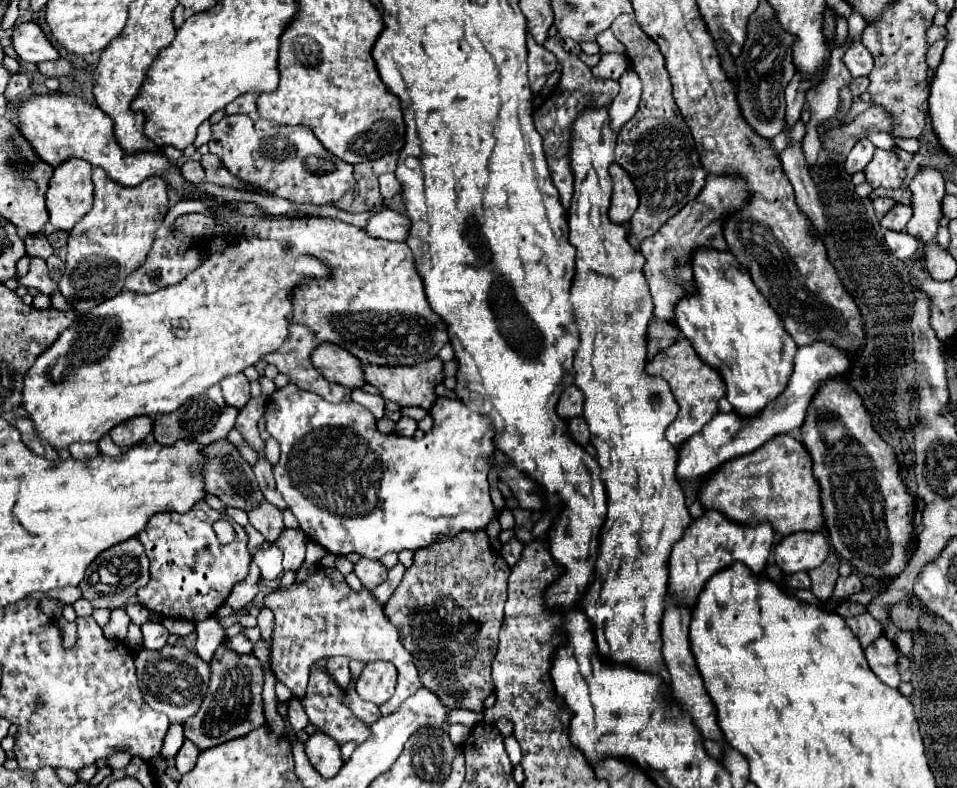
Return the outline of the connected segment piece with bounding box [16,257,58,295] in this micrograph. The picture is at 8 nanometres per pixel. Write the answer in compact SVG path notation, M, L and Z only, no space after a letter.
M30 257L30 271L24 277L16 277L16 281L24 287L34 287L44 295L52 295L54 291L58 291L58 283L50 279L46 261L40 261L40 257Z

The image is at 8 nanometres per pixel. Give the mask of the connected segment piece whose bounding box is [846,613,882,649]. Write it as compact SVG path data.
M868 613L856 615L856 617L848 617L846 625L852 629L852 633L858 637L860 645L866 649L876 637L882 635L880 625L876 625L876 621L872 621L872 617L868 617Z

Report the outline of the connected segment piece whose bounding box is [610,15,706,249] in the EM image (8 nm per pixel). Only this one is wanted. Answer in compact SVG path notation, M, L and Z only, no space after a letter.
M620 15L614 23L612 23L612 33L616 35L616 39L626 47L626 57L630 61L630 67L638 73L640 81L642 81L642 99L640 99L640 107L636 117L620 131L618 141L616 141L616 163L630 175L638 197L640 197L640 205L636 209L636 213L630 219L630 235L628 241L634 249L640 249L640 243L654 235L670 217L674 217L688 201L692 201L700 189L704 187L704 179L706 179L706 171L700 165L700 157L692 139L692 133L688 129L688 125L684 123L682 117L682 125L674 125L672 119L676 119L678 107L674 103L672 97L672 83L668 79L668 71L664 67L664 57L660 53L660 49L656 47L656 43L640 29L640 25L636 25L634 15Z

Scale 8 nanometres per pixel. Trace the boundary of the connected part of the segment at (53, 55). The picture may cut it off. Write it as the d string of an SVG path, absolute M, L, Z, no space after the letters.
M20 23L14 27L14 37L12 37L14 49L22 61L28 63L44 63L44 61L56 61L60 59L58 51L52 47L52 43L46 39L44 31L40 29L38 23Z

